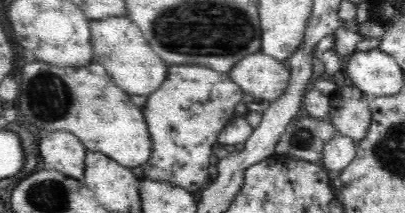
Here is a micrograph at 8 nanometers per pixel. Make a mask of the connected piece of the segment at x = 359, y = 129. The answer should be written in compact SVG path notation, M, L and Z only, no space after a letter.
M339 86L330 96L330 123L337 133L357 142L366 134L370 124L371 110L368 106L369 95L355 86Z

